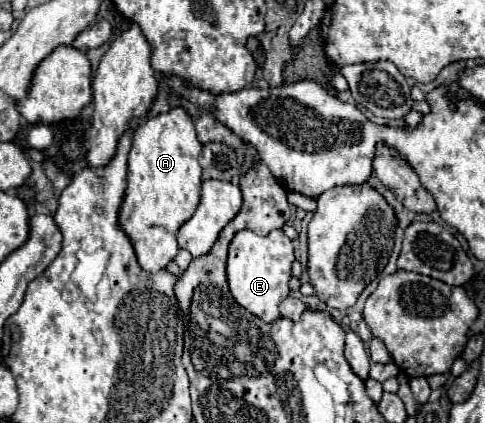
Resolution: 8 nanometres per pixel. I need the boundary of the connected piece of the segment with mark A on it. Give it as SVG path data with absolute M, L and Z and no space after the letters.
M173 107L167 113L159 113L143 121L131 141L129 151L129 175L127 191L121 207L121 227L129 235L139 265L157 273L175 259L177 231L195 213L201 195L201 165L197 161L201 153L195 123L187 109Z

